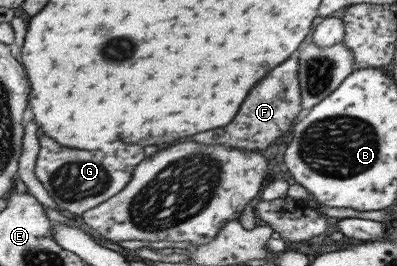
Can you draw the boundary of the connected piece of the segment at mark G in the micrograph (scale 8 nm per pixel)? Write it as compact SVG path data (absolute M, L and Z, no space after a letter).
M42 135L34 173L60 210L67 209L80 216L121 192L132 179L134 167L142 159L144 159L144 149L140 145L128 145L124 141L116 141L114 149L108 151L104 149L84 151L58 145L54 139Z

